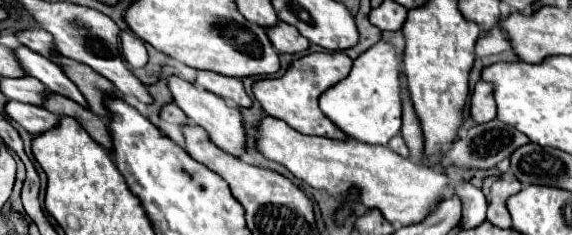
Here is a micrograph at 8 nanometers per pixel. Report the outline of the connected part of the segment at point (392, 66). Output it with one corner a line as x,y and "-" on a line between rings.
377,42
367,52
359,54
353,62
349,76
321,94
319,108
349,138
363,140
375,146
387,146
389,140
401,130
401,88
397,52
387,42

